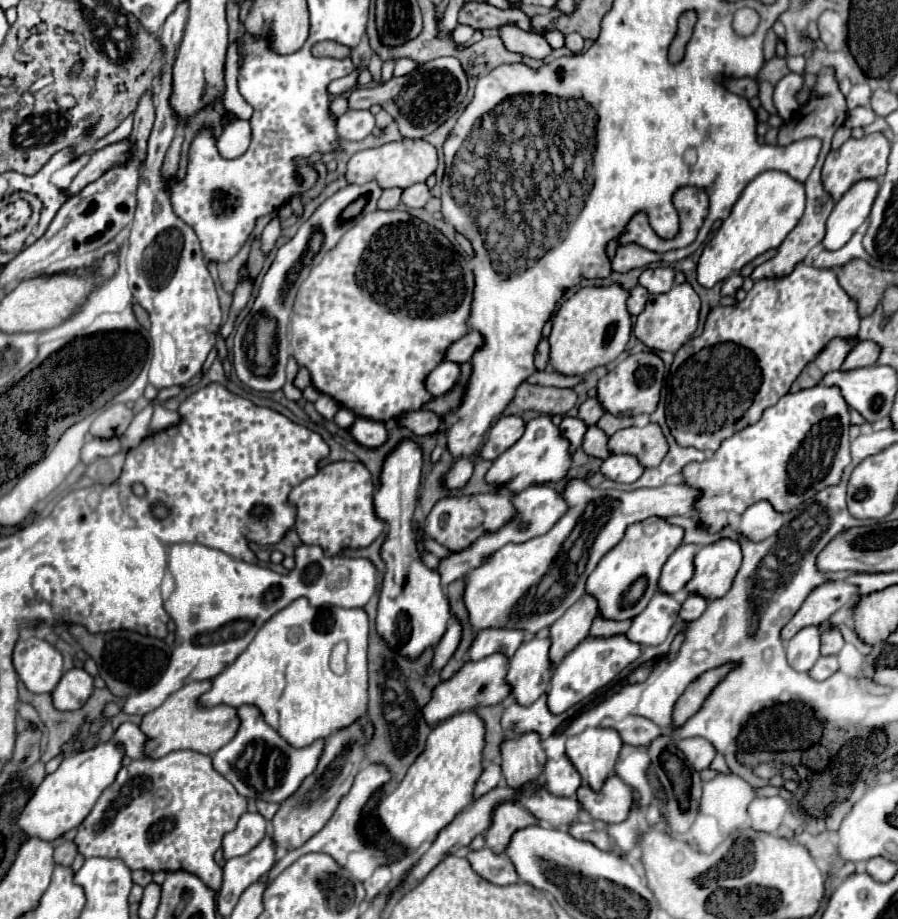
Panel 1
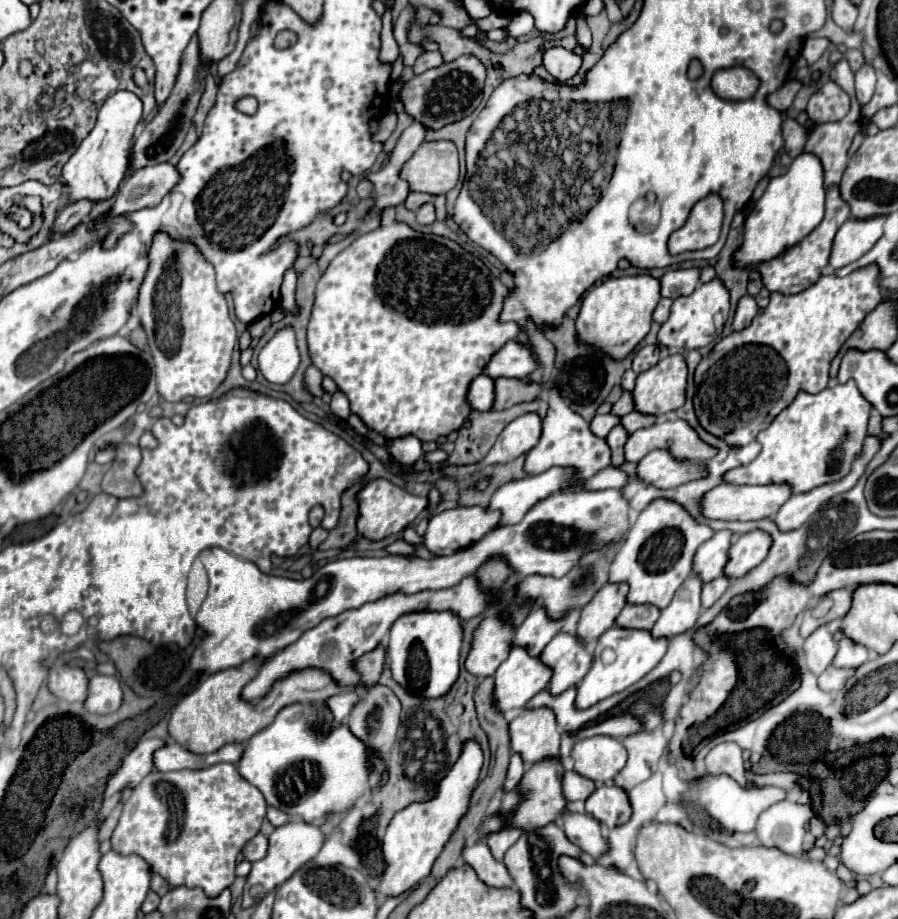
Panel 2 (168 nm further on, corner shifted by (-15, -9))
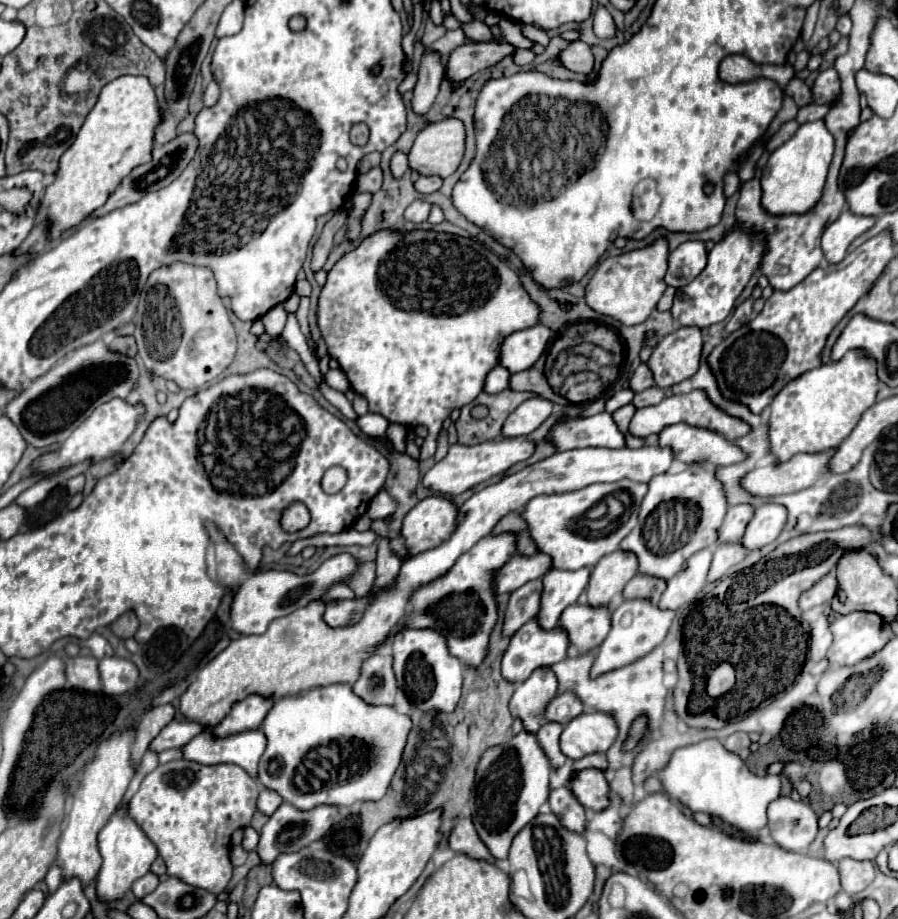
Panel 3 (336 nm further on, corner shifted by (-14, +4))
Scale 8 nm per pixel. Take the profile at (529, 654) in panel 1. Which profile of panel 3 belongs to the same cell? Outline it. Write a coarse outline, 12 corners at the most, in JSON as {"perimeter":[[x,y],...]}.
{"perimeter":[[569,605],[559,629],[579,653],[597,649],[611,629],[607,607]]}

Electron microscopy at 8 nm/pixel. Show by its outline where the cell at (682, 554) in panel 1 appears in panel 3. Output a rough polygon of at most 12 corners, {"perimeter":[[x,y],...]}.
{"perimeter":[[751,505],[727,509],[717,543],[741,541],[753,517]]}

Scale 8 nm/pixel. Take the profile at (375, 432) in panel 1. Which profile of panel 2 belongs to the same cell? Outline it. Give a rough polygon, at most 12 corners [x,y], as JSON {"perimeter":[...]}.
{"perimeter":[[416,436],[390,440],[388,452],[410,466],[422,458]]}

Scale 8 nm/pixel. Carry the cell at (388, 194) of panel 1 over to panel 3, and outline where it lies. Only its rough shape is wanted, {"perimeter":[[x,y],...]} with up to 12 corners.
{"perimeter":[[419,177],[415,191],[429,195],[439,191],[439,177]]}

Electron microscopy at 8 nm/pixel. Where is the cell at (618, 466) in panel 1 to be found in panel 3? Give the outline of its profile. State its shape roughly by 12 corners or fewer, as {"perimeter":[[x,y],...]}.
{"perimeter":[[685,423],[659,445],[685,465],[733,465],[745,453],[725,437]]}

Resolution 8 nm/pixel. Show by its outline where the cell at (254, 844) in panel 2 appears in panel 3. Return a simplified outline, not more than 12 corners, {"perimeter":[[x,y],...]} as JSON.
{"perimeter":[[249,825],[245,827],[243,849],[253,851],[259,833]]}

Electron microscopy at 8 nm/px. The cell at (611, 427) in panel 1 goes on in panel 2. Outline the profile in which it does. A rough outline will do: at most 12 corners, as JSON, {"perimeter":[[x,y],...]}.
{"perimeter":[[632,412],[622,418],[622,426],[632,434],[638,428],[648,428],[656,416]]}

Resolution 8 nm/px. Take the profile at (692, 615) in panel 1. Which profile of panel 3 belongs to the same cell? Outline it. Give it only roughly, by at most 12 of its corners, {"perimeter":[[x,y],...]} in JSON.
{"perimeter":[[741,543],[717,545],[707,579],[719,581],[727,569],[743,561]]}

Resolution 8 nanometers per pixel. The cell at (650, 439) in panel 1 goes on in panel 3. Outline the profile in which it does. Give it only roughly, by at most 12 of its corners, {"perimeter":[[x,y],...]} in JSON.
{"perimeter":[[703,391],[637,409],[629,433],[649,437],[683,421],[729,441],[749,425],[715,409]]}

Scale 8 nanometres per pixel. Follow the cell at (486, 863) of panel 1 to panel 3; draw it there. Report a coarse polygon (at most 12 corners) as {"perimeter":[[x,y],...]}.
{"perimeter":[[461,817],[449,847],[473,859],[495,863],[489,849],[479,841],[473,821]]}

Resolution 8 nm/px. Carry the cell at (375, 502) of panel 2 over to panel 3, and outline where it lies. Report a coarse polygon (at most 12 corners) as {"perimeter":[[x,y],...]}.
{"perimeter":[[523,437],[451,445],[423,477],[459,495],[531,457]]}

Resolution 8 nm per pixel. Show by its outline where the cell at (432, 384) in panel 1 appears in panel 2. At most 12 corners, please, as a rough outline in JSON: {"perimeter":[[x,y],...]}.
{"perimeter":[[474,378],[468,402],[486,412],[494,406],[494,380]]}

